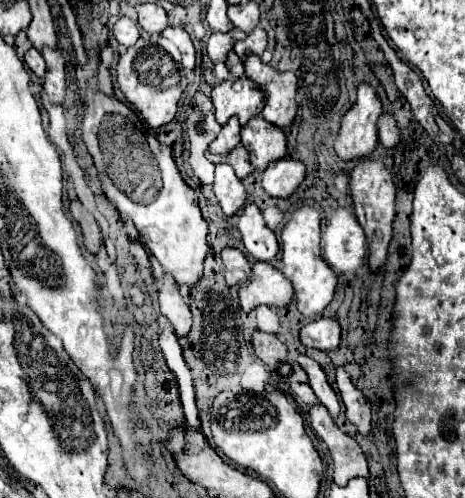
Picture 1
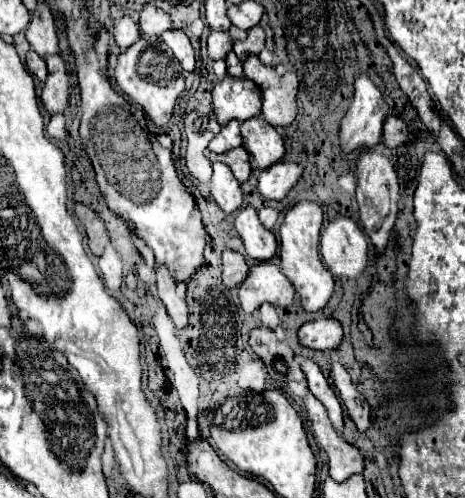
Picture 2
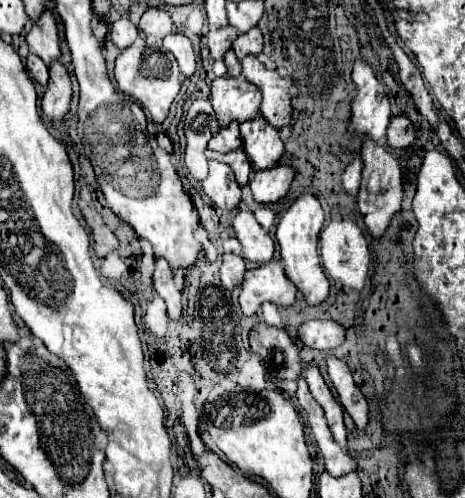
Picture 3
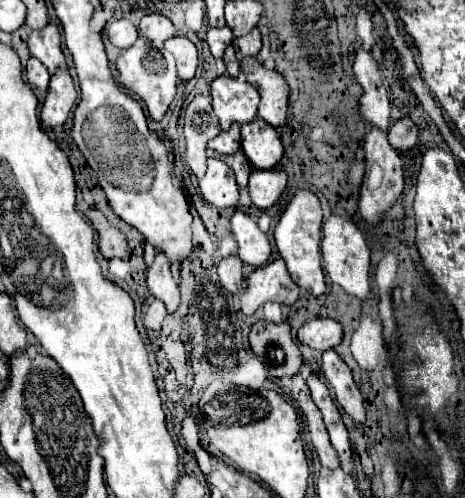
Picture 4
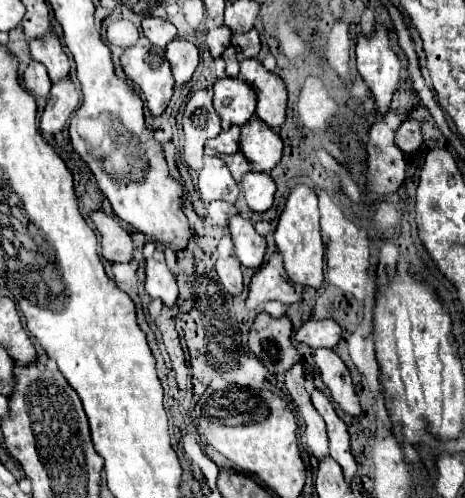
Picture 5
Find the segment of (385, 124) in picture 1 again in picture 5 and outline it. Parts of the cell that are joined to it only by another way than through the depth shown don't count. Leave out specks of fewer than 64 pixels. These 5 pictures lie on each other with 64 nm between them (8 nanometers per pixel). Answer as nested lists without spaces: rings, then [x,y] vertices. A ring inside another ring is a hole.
[[[404,120],[398,128],[396,128],[396,146],[410,154],[416,152],[422,144],[422,132],[420,132],[420,124],[416,120]]]

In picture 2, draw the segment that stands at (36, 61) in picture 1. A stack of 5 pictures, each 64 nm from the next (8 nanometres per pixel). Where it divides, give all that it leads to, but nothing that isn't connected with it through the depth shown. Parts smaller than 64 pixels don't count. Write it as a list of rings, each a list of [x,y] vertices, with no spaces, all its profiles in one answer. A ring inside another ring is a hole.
[[[34,50],[28,52],[28,56],[26,56],[26,66],[30,68],[30,72],[32,72],[40,82],[46,80],[46,76],[48,76],[48,72],[46,72],[46,62],[44,62],[44,58],[40,58]]]

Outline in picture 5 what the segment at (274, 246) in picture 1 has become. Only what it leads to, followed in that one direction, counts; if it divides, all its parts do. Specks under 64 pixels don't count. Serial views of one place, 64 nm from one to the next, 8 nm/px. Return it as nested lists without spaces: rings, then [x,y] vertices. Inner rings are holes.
[[[234,214],[230,218],[230,234],[234,240],[234,254],[246,268],[260,268],[266,254],[266,240],[256,232],[250,220]]]

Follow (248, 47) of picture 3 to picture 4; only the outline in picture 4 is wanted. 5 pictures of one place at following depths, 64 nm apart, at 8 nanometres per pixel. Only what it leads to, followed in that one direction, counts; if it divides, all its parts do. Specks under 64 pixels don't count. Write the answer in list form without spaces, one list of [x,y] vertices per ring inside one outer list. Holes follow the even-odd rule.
[[[254,28],[250,30],[246,36],[234,38],[232,46],[236,48],[236,52],[240,52],[242,56],[256,56],[262,48],[262,38],[260,38],[260,30]]]

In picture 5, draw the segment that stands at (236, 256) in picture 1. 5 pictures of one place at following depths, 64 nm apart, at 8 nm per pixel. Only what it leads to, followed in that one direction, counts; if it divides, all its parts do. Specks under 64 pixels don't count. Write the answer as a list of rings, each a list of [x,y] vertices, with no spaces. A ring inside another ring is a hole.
[[[230,256],[226,260],[218,260],[216,262],[216,272],[218,272],[218,278],[220,278],[222,286],[232,296],[238,296],[242,292],[244,284],[242,284],[242,266],[240,266],[240,260],[236,260],[234,256]]]

